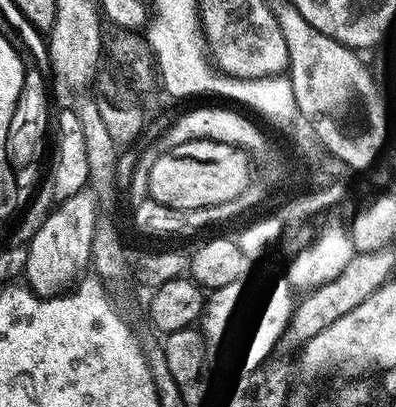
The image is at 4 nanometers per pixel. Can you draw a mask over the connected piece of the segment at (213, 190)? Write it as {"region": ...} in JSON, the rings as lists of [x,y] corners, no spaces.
{"region":[[[202,142],[188,143],[152,162],[147,174],[147,194],[149,199],[168,208],[192,210],[216,206],[235,198],[245,188],[251,169],[250,157],[232,145],[211,143],[207,147]]]}

